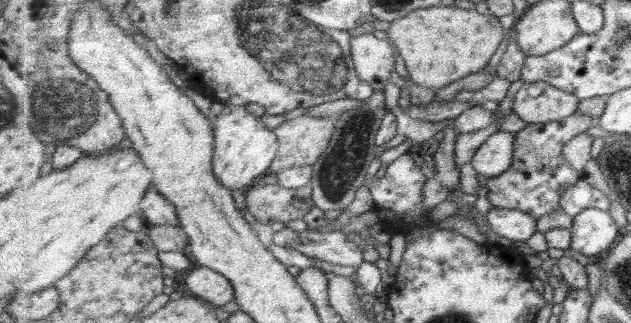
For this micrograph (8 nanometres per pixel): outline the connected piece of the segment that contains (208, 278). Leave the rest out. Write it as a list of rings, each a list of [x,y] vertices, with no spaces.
[[[198,266],[185,279],[185,288],[204,302],[214,306],[224,306],[235,299],[235,288],[222,273],[213,268]]]

